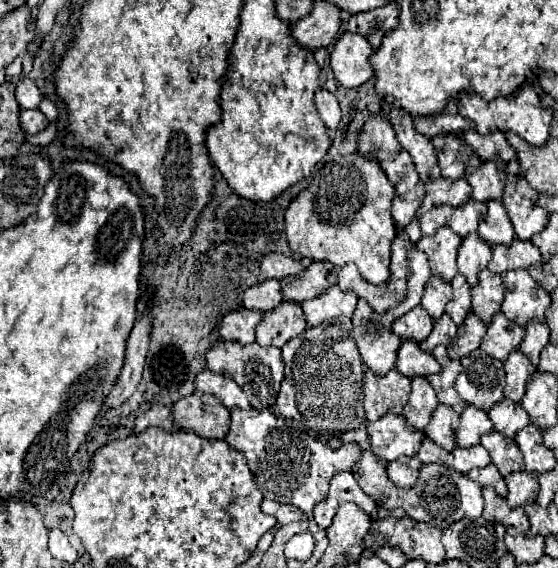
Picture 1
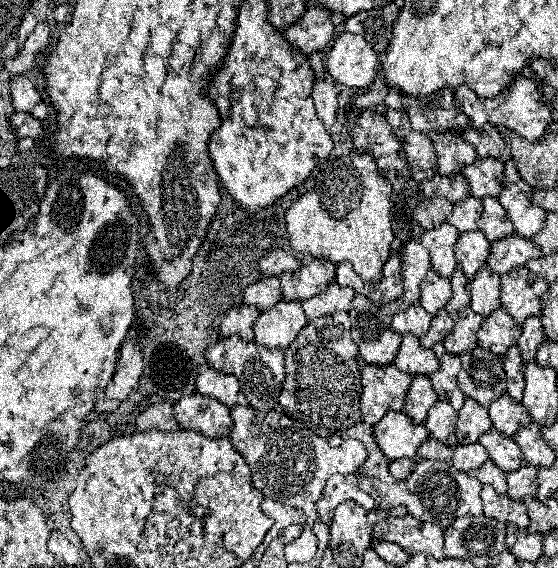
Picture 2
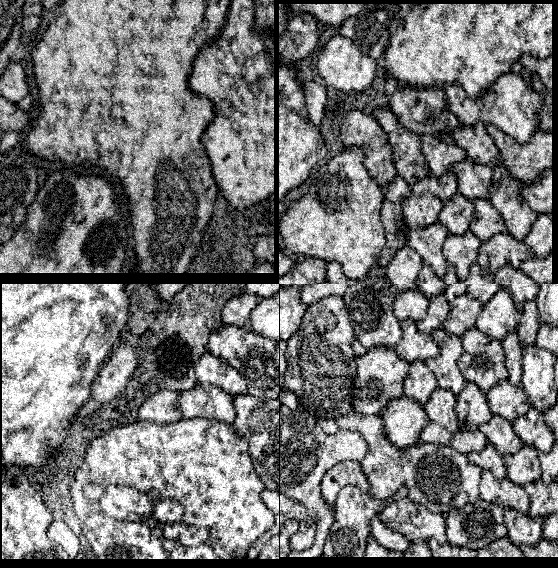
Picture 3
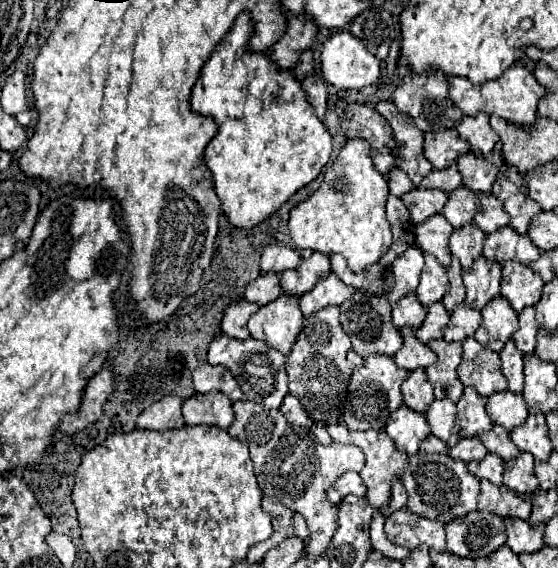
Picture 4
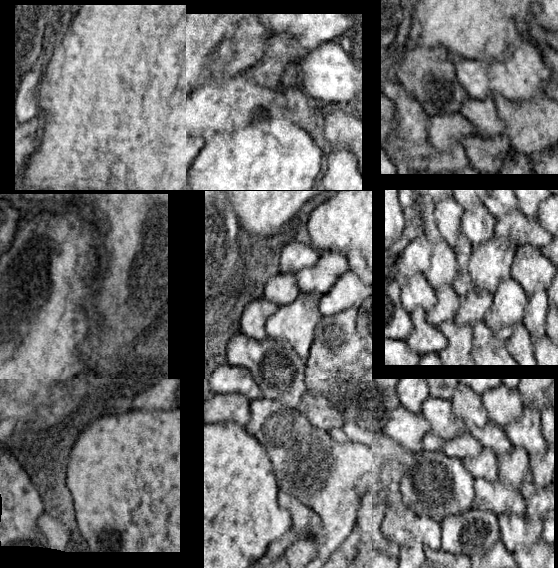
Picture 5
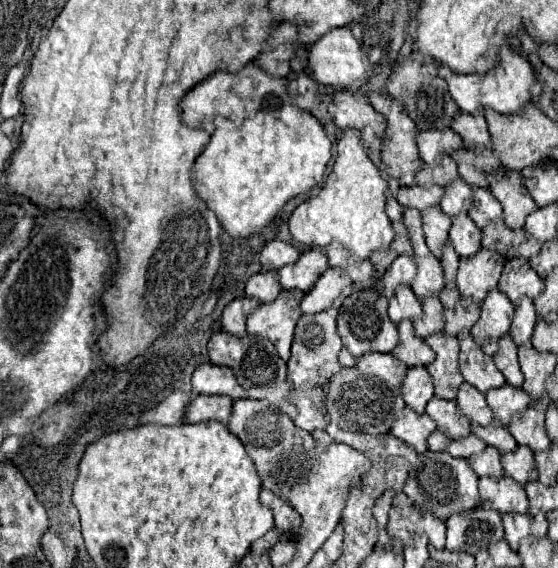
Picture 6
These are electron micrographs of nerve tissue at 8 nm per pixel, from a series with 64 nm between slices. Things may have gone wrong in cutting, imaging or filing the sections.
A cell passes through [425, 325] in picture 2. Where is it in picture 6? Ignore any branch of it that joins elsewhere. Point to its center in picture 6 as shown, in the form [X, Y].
[404, 303]

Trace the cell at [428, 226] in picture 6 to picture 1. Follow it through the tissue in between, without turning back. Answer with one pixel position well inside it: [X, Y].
[442, 248]

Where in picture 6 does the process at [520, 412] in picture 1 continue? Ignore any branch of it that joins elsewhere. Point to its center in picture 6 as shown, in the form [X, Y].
[504, 401]

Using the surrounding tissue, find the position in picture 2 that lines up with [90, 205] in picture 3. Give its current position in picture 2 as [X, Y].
[96, 217]

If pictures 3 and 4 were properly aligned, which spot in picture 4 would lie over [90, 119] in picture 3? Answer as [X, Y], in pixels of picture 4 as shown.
[96, 131]

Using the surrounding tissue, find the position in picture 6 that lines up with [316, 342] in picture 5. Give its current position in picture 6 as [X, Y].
[297, 341]

